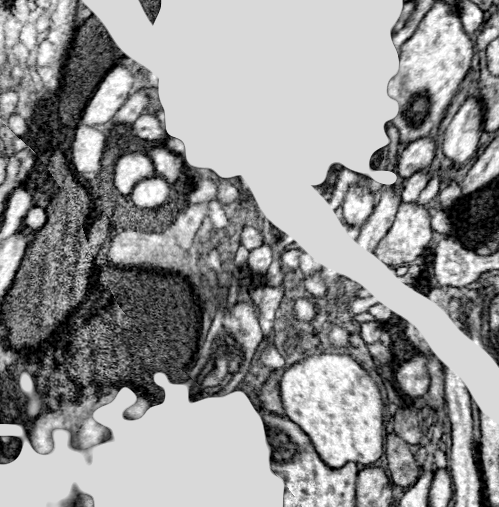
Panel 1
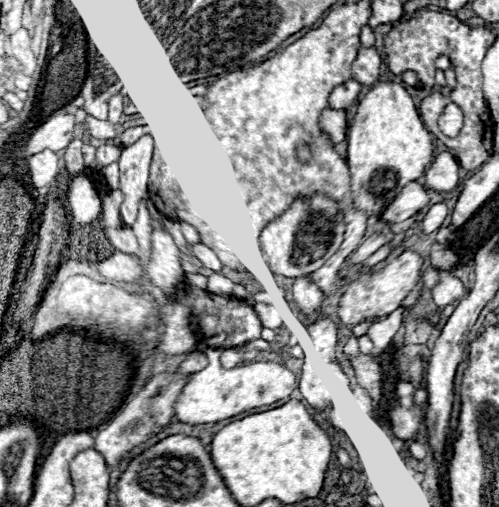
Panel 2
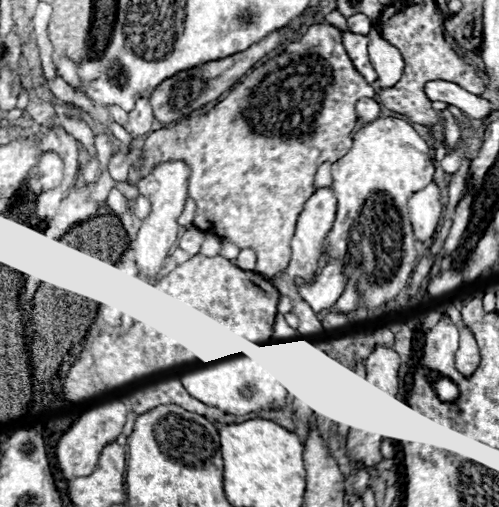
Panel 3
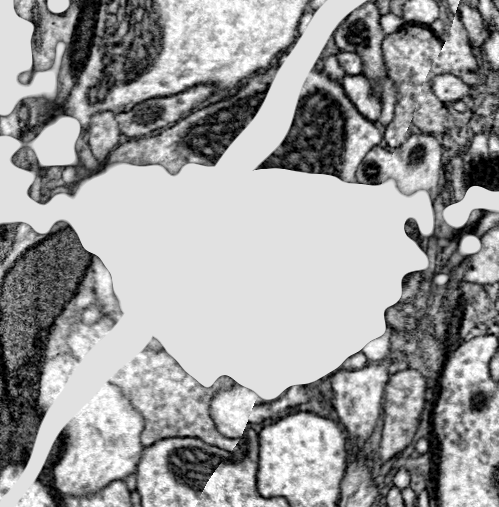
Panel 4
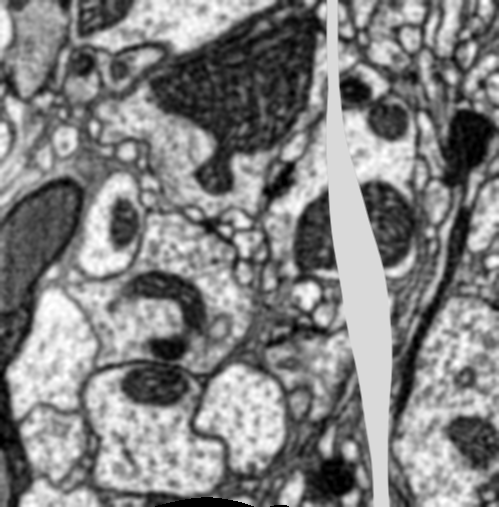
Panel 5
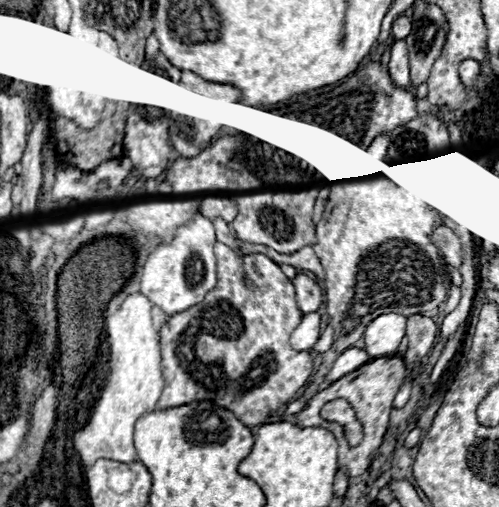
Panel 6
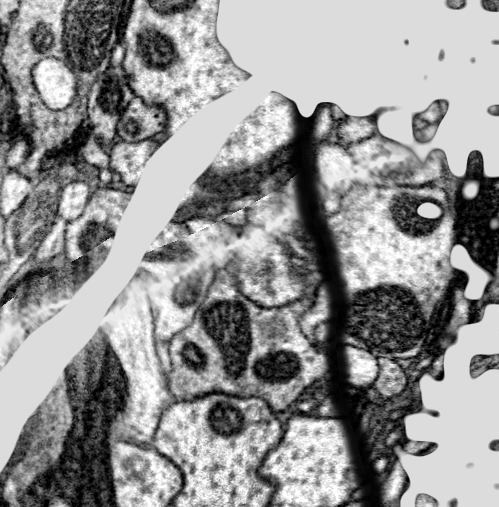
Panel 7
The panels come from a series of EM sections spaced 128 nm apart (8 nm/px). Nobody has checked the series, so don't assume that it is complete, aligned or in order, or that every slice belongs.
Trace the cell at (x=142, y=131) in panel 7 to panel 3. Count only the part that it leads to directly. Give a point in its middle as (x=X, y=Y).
(x=190, y=91)

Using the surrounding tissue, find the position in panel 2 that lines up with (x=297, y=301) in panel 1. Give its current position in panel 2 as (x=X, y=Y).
(x=275, y=344)

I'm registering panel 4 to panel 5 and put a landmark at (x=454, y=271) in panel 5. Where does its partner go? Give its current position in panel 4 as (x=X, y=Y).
(x=467, y=314)

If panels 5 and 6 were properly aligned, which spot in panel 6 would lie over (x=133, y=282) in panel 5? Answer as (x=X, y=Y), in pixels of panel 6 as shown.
(x=208, y=311)

